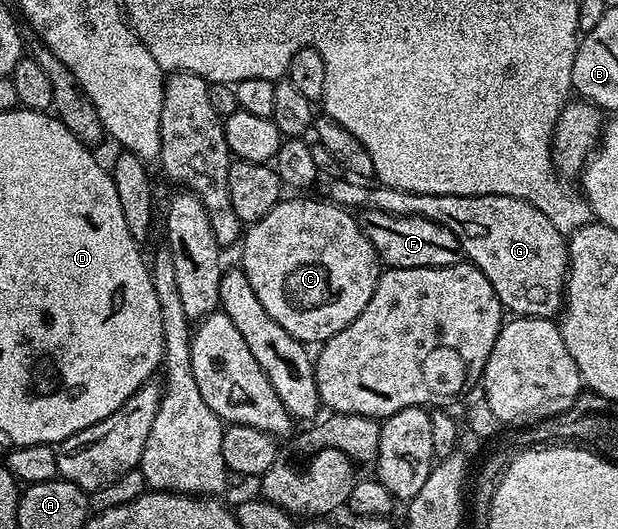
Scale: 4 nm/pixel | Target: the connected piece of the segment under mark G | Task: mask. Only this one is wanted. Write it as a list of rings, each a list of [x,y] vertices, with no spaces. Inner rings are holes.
[[[333,179],[328,182],[328,200],[333,204],[342,206],[350,211],[364,211],[378,209],[384,213],[390,213],[396,217],[422,217],[431,219],[440,225],[446,225],[459,239],[461,252],[483,275],[487,275],[487,283],[495,287],[495,295],[501,301],[510,314],[519,317],[547,317],[556,318],[562,312],[567,292],[567,274],[569,272],[569,246],[566,234],[561,233],[531,203],[523,199],[515,199],[507,195],[483,195],[482,197],[460,197],[459,195],[441,195],[432,193],[412,193],[411,191],[399,191],[387,187],[384,183],[377,183],[372,189],[369,183],[362,183],[357,179]]]

